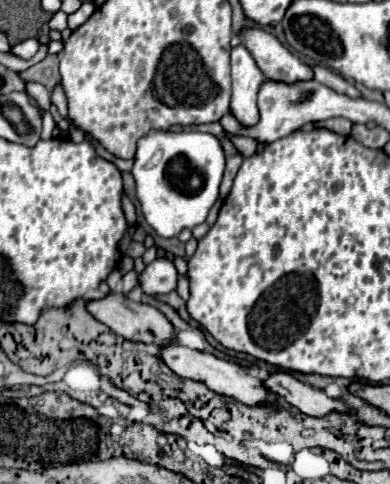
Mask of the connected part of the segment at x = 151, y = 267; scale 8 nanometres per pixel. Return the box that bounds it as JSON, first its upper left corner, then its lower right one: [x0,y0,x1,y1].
[138,256,178,296]

